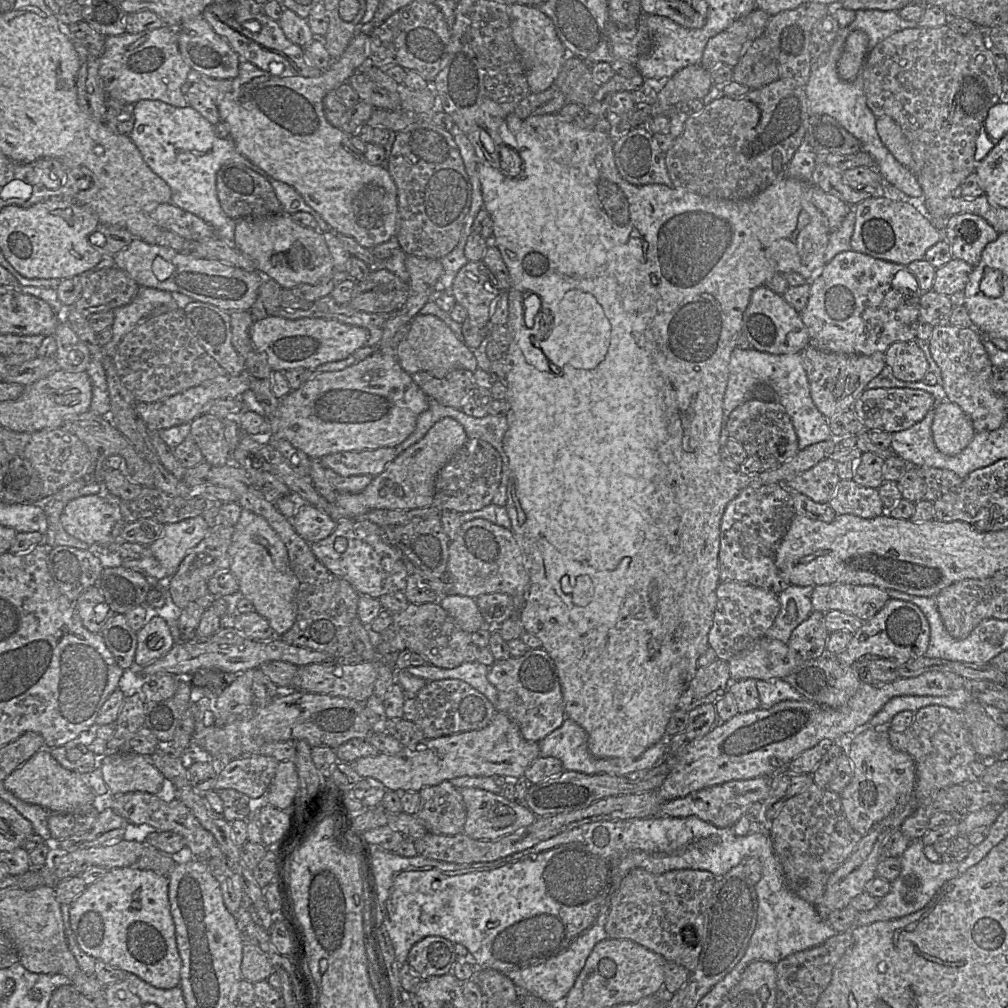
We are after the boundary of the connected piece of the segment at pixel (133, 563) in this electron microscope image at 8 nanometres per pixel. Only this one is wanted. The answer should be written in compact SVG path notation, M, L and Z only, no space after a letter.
M203 516L163 525L161 536L148 546L148 556L141 559L123 559L120 566L140 572L151 581L167 581L176 573L189 551L205 538L210 529Z

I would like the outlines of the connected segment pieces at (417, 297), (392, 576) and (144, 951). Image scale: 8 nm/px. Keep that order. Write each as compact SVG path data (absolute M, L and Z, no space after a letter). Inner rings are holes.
M406 255L409 273L408 295L404 306L389 313L377 350L367 358L343 370L314 375L298 389L279 400L272 417L250 410L236 416L243 434L274 436L288 441L311 460L338 452L360 452L381 447L396 447L415 430L418 416L428 408L429 397L400 366L393 350L393 337L403 325L410 323L423 306L432 300L434 286L443 274L439 259Z
M341 519L327 538L310 544L315 558L335 576L346 580L360 595L378 599L396 591L404 591L408 572L402 560L404 553L386 540L383 528L366 519ZM338 537L347 540L347 548L338 553L334 542Z
M130 867L109 869L69 905L70 926L78 946L96 960L131 972L154 987L171 989L179 986L182 963L170 912L168 885L168 877L153 870Z

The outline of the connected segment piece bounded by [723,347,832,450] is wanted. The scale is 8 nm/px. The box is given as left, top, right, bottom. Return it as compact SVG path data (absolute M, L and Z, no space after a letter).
M736 347L730 358L729 379L724 396L723 418L725 418L725 421L728 421L730 413L735 408L751 399L773 400L786 409L797 434L799 450L803 450L812 444L826 441L832 437L828 419L819 411L812 399L802 352L778 355L762 352L754 348L741 349Z

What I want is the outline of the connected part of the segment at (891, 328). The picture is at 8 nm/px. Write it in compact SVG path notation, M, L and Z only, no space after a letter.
M852 249L840 252L825 263L815 276L807 279L811 285L810 295L806 308L800 313L810 336L810 344L826 352L872 355L875 352L885 353L894 342L917 339L923 291L907 266Z

